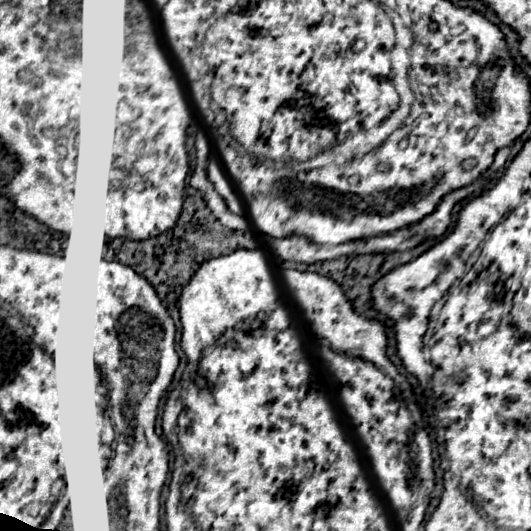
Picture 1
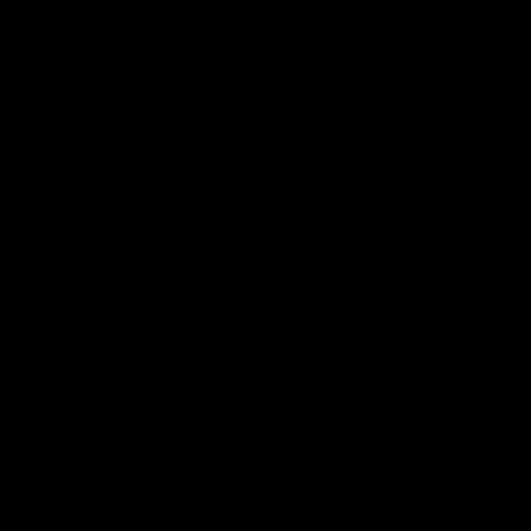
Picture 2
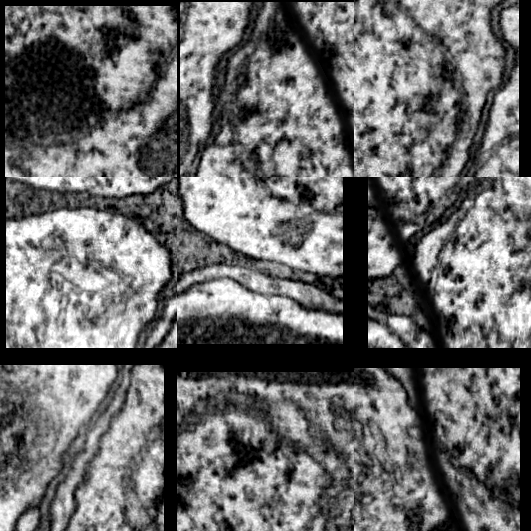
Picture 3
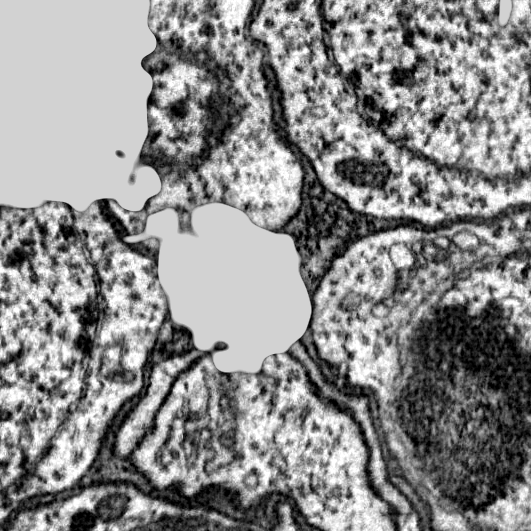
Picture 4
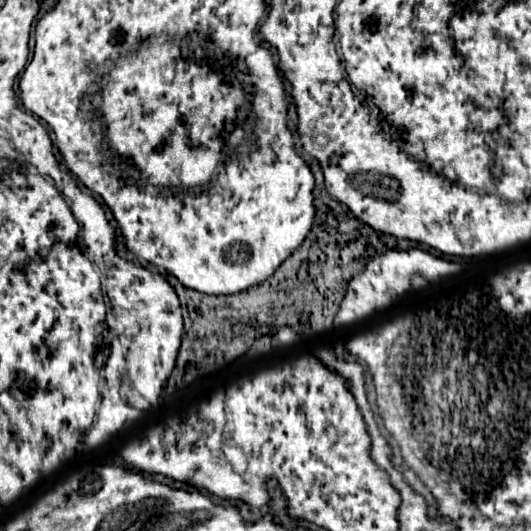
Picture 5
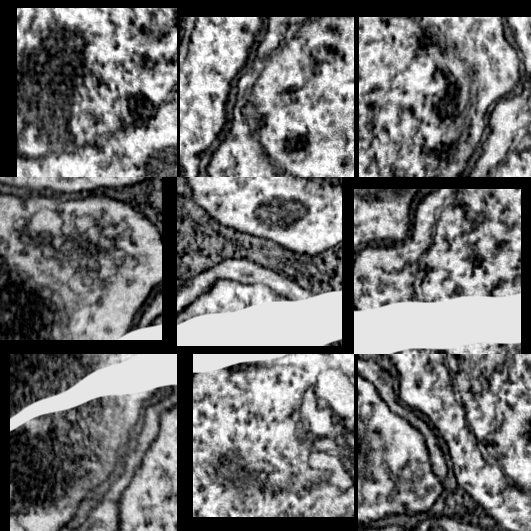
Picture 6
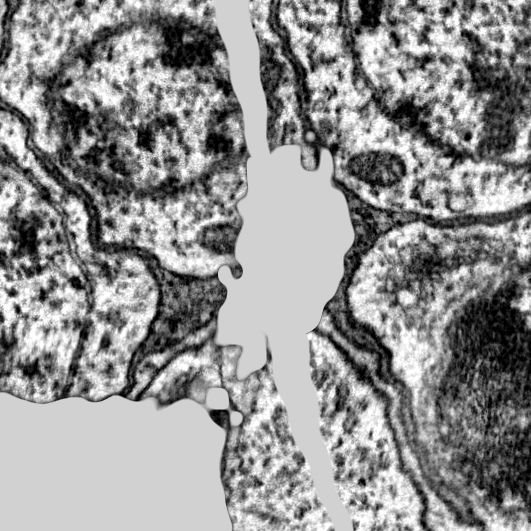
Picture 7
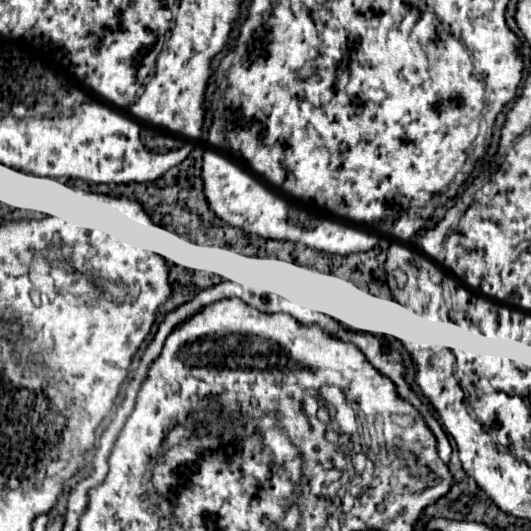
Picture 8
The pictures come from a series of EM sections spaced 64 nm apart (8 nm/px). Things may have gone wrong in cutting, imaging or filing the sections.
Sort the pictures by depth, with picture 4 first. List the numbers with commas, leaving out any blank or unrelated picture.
4, 5, 7, 6, 8, 3, 1

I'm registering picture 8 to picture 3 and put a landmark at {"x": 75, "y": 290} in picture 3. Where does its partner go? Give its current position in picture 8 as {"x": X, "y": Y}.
{"x": 62, "y": 307}

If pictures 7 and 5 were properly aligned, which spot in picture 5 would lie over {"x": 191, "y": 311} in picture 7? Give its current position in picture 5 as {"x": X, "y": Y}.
{"x": 216, "y": 340}

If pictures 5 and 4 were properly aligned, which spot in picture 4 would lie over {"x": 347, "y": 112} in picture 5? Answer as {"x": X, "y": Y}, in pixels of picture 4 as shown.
{"x": 339, "y": 98}

